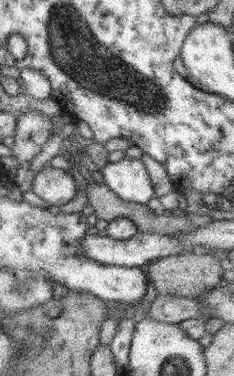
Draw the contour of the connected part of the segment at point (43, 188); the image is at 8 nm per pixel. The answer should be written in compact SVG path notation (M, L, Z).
M45 166L33 178L32 191L51 206L61 206L77 194L77 184L67 170Z

